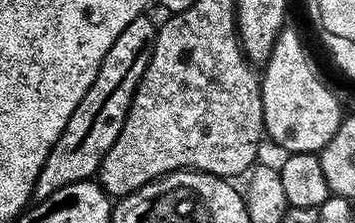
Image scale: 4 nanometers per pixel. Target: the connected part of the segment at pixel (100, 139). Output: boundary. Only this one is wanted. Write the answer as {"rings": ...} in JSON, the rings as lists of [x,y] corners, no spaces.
{"rings":[[[144,16],[133,20],[129,28],[113,44],[89,96],[77,108],[69,128],[55,145],[39,177],[35,189],[35,198],[42,200],[61,192],[61,188],[69,188],[78,182],[89,182],[96,177],[95,173],[103,166],[103,161],[111,154],[111,149],[123,138],[123,129],[129,124],[136,105],[135,93],[147,75],[149,64],[155,55],[155,42],[159,39],[160,27],[150,22],[150,17]]]}

